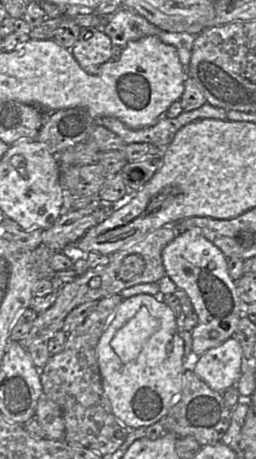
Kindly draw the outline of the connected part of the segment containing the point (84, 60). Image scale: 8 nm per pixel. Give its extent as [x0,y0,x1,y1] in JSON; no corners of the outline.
[70,27,112,75]

